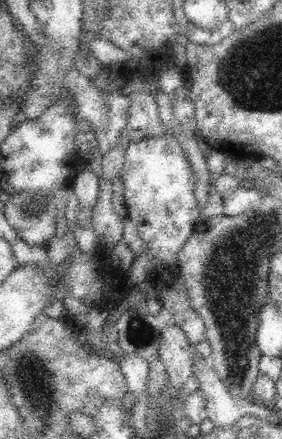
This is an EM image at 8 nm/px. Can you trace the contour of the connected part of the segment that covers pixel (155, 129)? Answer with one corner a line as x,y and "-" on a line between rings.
139,90
130,94
128,98
132,98
127,121
128,129
146,131
147,137
160,137
160,135
167,133
167,129
159,118
154,92

